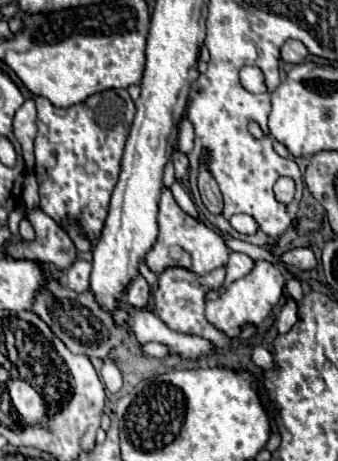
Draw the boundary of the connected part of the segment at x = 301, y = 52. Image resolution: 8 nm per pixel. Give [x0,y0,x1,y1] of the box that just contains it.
[280,39,308,63]

